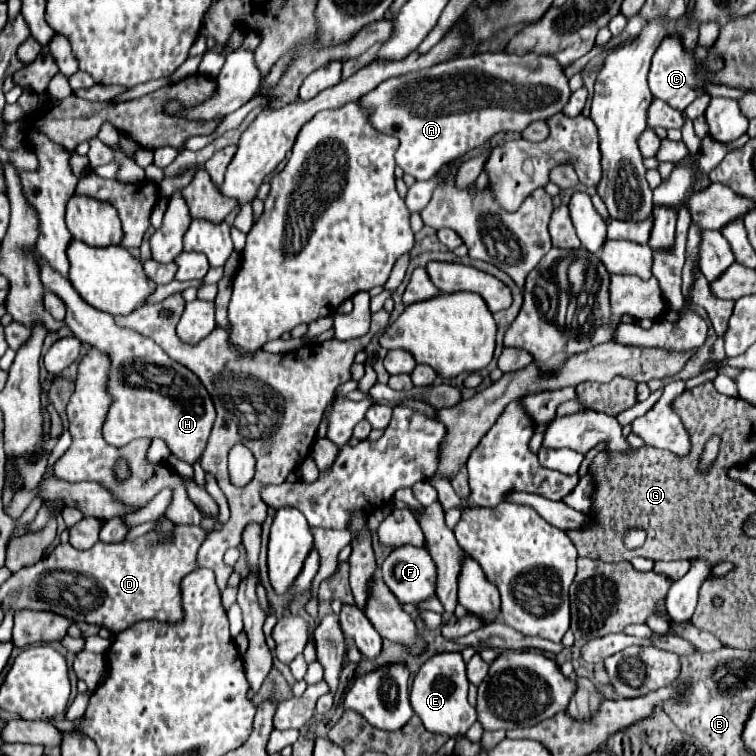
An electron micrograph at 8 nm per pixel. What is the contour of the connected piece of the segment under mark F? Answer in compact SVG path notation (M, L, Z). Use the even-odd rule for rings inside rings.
M395 547L381 565L381 579L399 603L419 603L435 595L435 565L423 547Z

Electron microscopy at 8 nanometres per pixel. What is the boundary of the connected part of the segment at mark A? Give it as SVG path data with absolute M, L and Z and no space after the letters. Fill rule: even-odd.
M481 53L387 79L363 95L361 103L373 109L371 123L377 131L401 141L395 153L397 165L421 181L501 131L523 131L533 121L561 113L569 95L569 79L553 57Z

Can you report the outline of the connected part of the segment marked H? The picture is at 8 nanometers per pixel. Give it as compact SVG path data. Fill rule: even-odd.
M37 251L35 255L39 261L39 277L43 287L63 299L67 307L67 327L77 339L109 355L111 407L103 423L105 441L113 447L123 447L133 439L153 441L155 437L159 437L167 443L167 449L177 459L193 465L199 459L201 451L205 451L215 421L213 401L197 375L181 363L169 359L169 355L165 355L165 351L161 351L161 347L153 343L153 339L137 331L117 327L109 313L97 311L95 307L85 303L63 275L57 275L57 271L53 271Z

